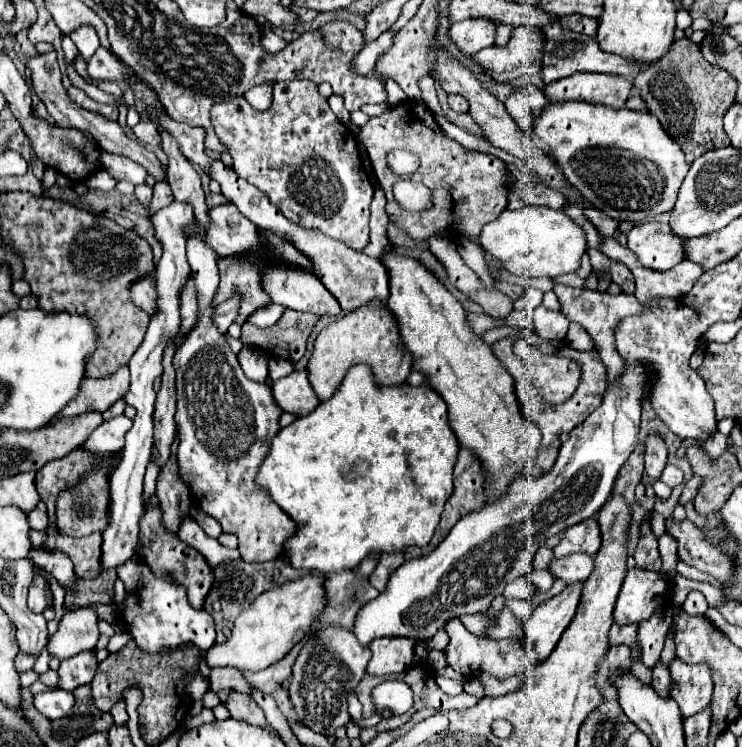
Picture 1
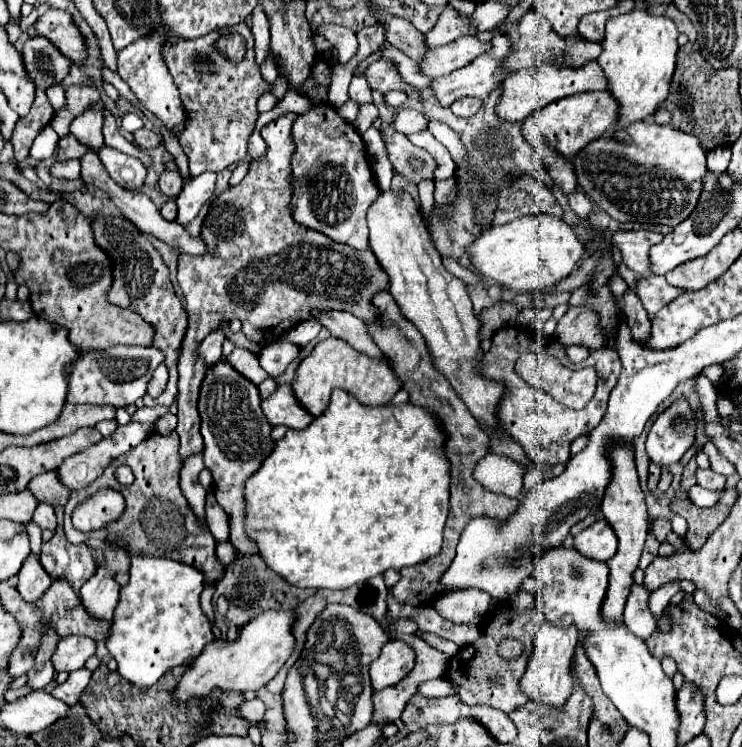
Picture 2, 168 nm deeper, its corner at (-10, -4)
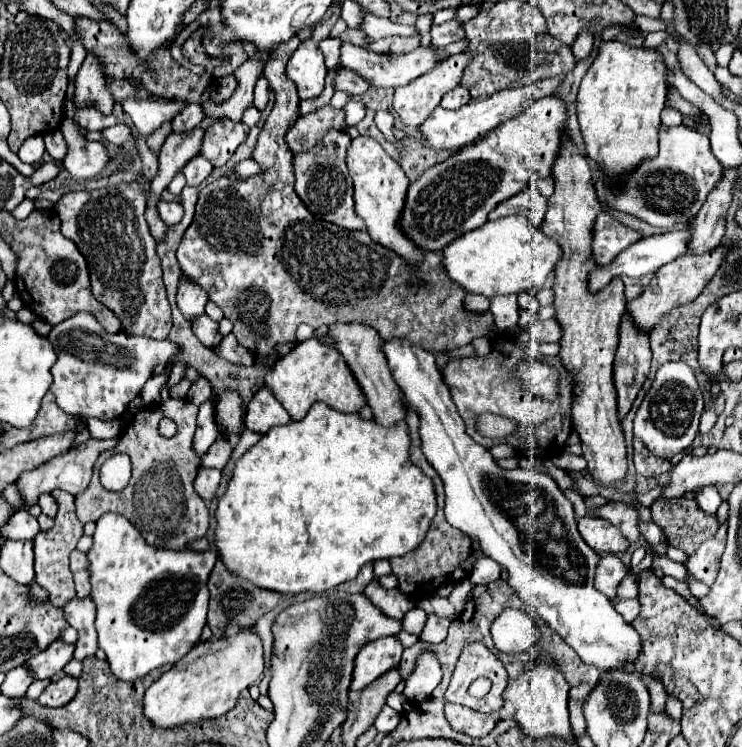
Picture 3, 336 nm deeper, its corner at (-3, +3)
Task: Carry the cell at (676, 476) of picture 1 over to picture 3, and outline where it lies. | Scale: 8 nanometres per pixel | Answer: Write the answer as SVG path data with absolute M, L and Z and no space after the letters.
M715 486L699 488L699 490L697 490L695 500L697 500L699 508L701 508L703 512L707 512L707 514L715 514L715 512L717 512L717 508L721 506L721 502L723 502L723 498L719 496L719 492L717 492L717 488L715 488Z

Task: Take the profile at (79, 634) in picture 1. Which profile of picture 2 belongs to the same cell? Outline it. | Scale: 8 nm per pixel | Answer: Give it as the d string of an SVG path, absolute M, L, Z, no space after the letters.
M62 637L58 651L52 657L54 671L76 671L82 669L86 659L96 655L96 643L90 637Z

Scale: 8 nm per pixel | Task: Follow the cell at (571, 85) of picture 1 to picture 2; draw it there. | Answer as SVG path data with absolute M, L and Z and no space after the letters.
M596 91L596 93L578 93L576 97L564 97L560 101L554 101L552 105L546 105L544 109L530 113L526 121L522 123L522 133L528 143L536 145L538 135L546 137L550 145L572 159L582 147L586 147L590 141L602 137L612 131L614 125L620 119L620 103L606 91Z

